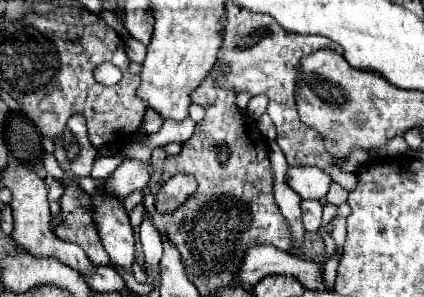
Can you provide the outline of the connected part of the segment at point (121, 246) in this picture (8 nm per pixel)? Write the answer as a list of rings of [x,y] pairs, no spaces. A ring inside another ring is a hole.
[[[98,193],[94,195],[94,207],[98,207],[98,211],[94,211],[96,225],[100,227],[100,237],[104,249],[110,255],[110,261],[116,269],[132,273],[136,259],[136,239],[122,203],[118,199],[108,199],[104,193]]]

